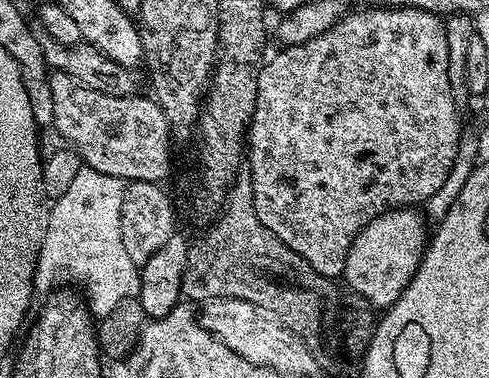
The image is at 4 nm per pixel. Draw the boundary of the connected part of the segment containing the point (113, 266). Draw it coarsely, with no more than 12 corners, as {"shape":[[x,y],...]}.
{"shape":[[86,167],[47,214],[36,294],[87,288],[99,319],[138,298],[127,185]]}

